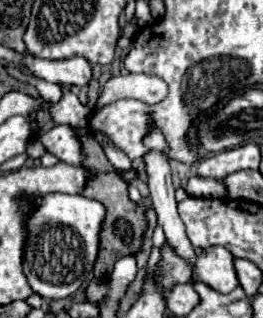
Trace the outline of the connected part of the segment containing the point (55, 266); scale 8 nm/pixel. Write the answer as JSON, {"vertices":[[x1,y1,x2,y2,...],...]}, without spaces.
{"vertices":[[47,193,29,195,31,213,27,215,27,247,23,247,23,273,33,293,43,299,63,299,73,295,91,275,99,251,99,231,105,207,83,195]]}

